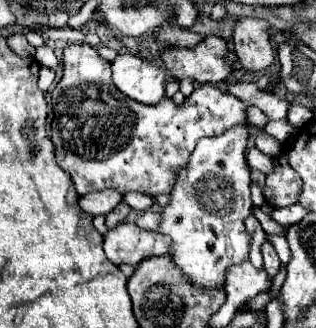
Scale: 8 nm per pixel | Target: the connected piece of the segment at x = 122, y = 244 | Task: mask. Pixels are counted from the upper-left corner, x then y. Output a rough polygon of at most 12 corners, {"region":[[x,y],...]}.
{"region":[[122,222],[104,236],[116,266],[166,256],[170,238]]}

